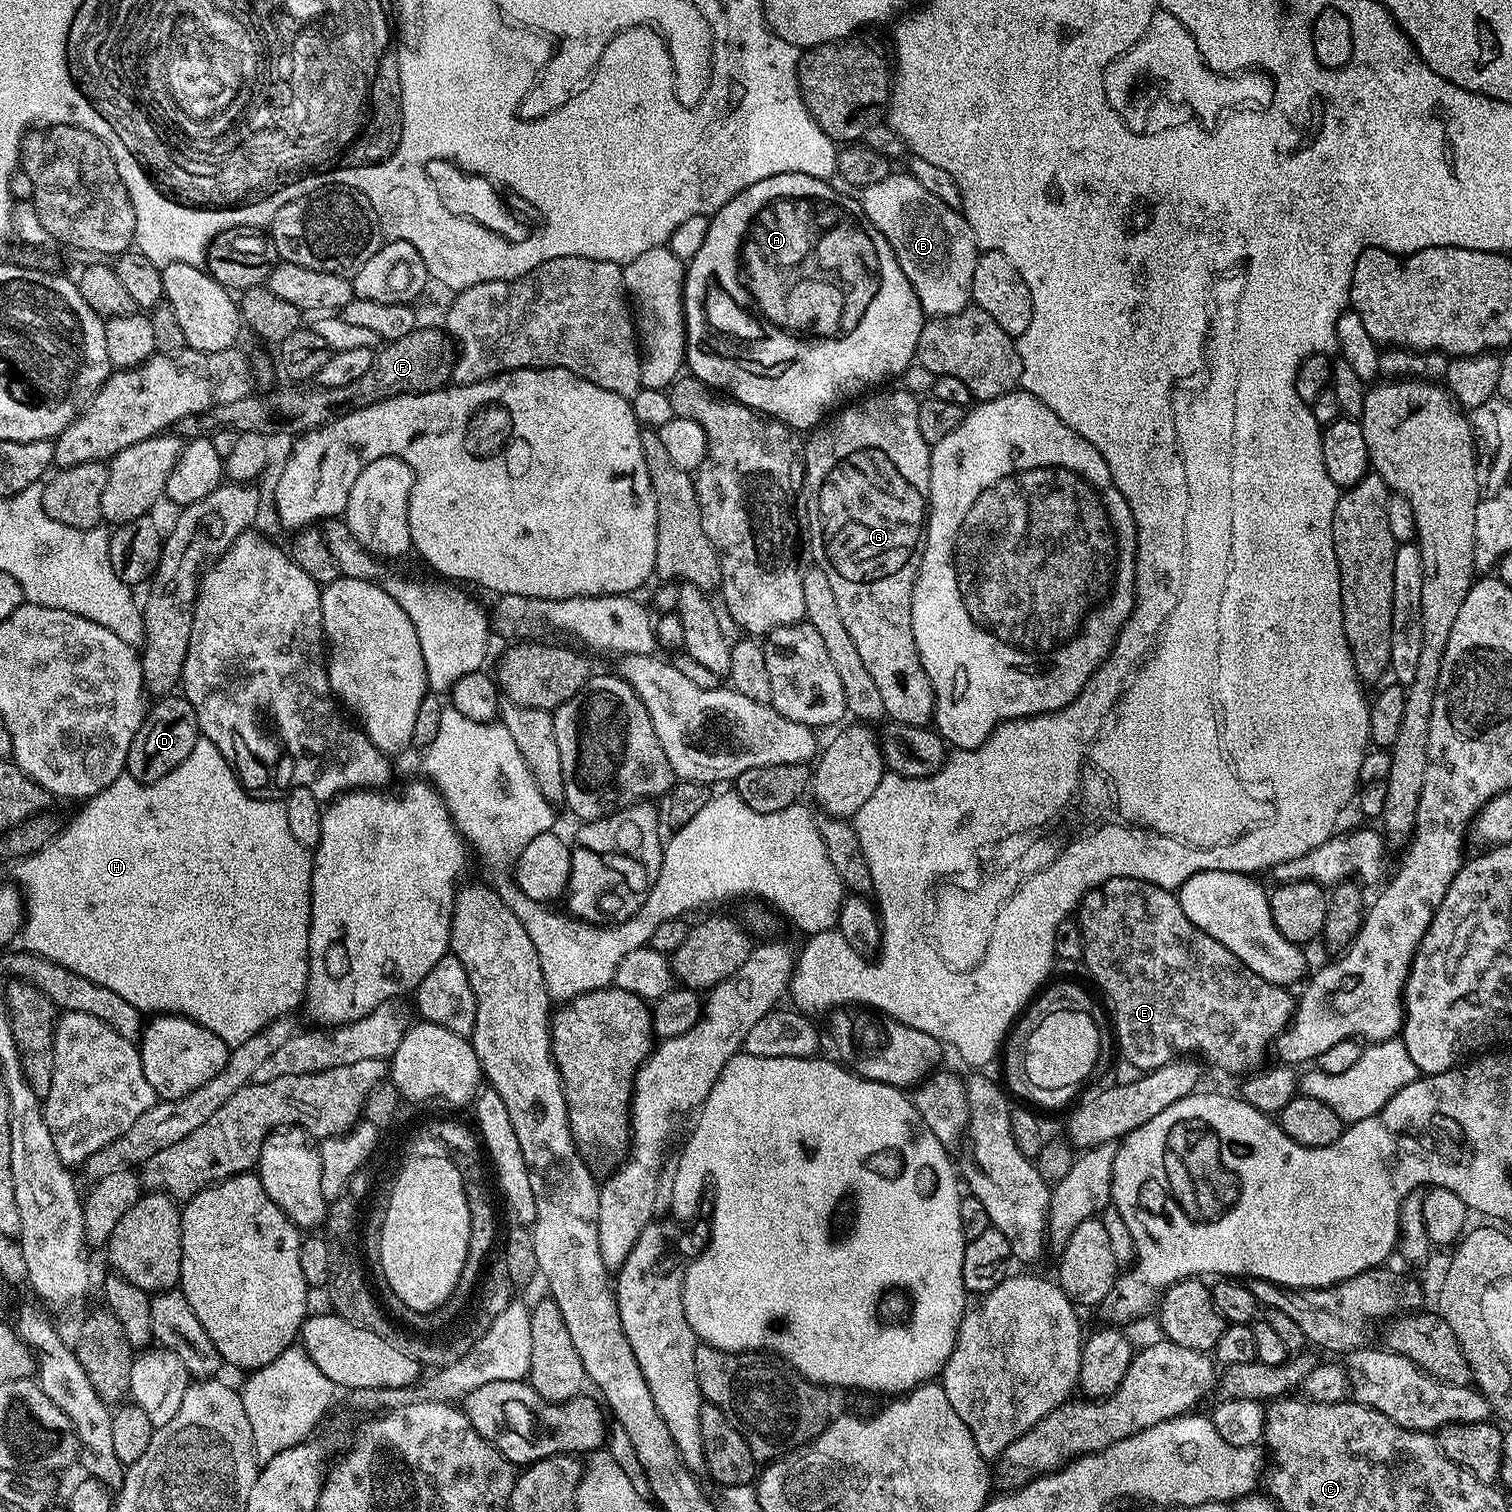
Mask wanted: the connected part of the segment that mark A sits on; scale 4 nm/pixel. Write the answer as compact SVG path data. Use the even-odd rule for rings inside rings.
M790 172L774 174L773 177L764 178L742 190L709 219L702 247L698 249L698 254L694 254L692 260L687 261L684 274L684 358L687 371L708 388L737 400L748 408L753 408L755 412L780 420L793 430L815 429L825 417L847 405L853 398L880 386L875 384L880 384L883 380L895 381L900 378L916 360L918 334L922 334L926 323L920 300L914 294L906 274L902 274L902 266L898 266L898 258L890 242L886 242L886 238L874 226L874 222L866 218L855 195L843 196L838 189L831 188L828 183L827 179L819 180L806 174Z

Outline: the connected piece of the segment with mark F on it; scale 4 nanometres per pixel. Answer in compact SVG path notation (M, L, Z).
M417 326L413 332L406 334L406 338L387 341L373 355L370 370L366 370L366 374L362 374L358 382L350 382L337 388L315 386L309 392L303 392L300 389L303 387L300 386L273 387L273 392L268 397L249 394L246 398L238 398L238 402L226 402L226 406L214 406L205 412L190 414L174 425L175 435L190 441L197 436L211 437L218 431L261 432L269 438L275 437L275 432L280 432L283 428L289 428L296 434L315 432L322 425L337 420L339 416L350 416L354 410L365 408L379 400L445 387L452 380L456 354L452 337L447 331L437 328Z

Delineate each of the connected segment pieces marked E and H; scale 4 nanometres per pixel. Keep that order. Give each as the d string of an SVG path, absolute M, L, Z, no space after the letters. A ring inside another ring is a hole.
M1114 878L1088 889L1083 893L1078 909L1078 925L1084 944L1082 964L1088 967L1093 982L1100 987L1099 995L1106 1005L1111 1031L1113 1033L1116 1031L1116 1044L1120 1047L1121 1052L1119 1055L1141 1070L1161 1068L1169 1064L1171 1060L1183 1057L1185 1054L1195 1054L1204 1062L1209 1060L1216 1067L1213 1069L1219 1070L1221 1073L1239 1074L1238 1072L1244 1072L1243 1074L1248 1074L1259 1069L1261 1067L1260 1059L1267 1052L1269 1055L1270 1045L1275 1041L1277 1034L1292 1021L1292 1013L1296 1010L1296 1000L1288 993L1291 991L1279 984L1266 982L1258 974L1254 974L1254 970L1250 970L1250 966L1246 966L1237 956L1230 954L1230 950L1226 950L1226 946L1222 946L1222 942L1210 938L1210 934L1195 928L1190 922L1190 918L1186 918L1186 914L1182 914L1179 899L1169 889L1159 888L1150 882L1142 882L1134 878Z
M201 738L198 742L194 742L194 750L190 750L190 754L186 754L186 762L182 762L174 770L170 770L170 774L166 774L166 778L158 778L158 782L153 784L139 784L130 775L119 776L114 778L114 782L110 782L110 786L106 786L106 790L102 790L97 796L92 796L81 808L84 809L61 832L59 829L43 848L33 852L31 856L17 859L13 863L16 865L12 868L12 876L17 880L13 881L26 893L24 896L24 923L18 933L19 939L21 941L24 939L23 951L33 952L50 962L66 966L66 970L74 970L74 974L82 974L82 978L88 978L90 982L96 982L98 986L104 986L106 990L112 990L114 994L118 994L118 998L126 998L126 1002L130 1002L130 1006L137 1008L141 1014L175 1014L198 1022L206 1030L218 1034L218 1038L222 1038L222 1042L226 1042L229 1046L246 1042L246 1038L254 1038L254 1034L258 1034L275 1020L292 1014L288 1012L294 1011L299 1004L301 1007L308 990L308 939L312 921L312 852L304 848L302 842L298 842L298 838L294 838L294 834L290 834L290 821L286 819L286 810L279 799L261 798L250 794L248 789L240 783L232 765L226 762L226 758L222 758L218 746L214 746L214 742Z

